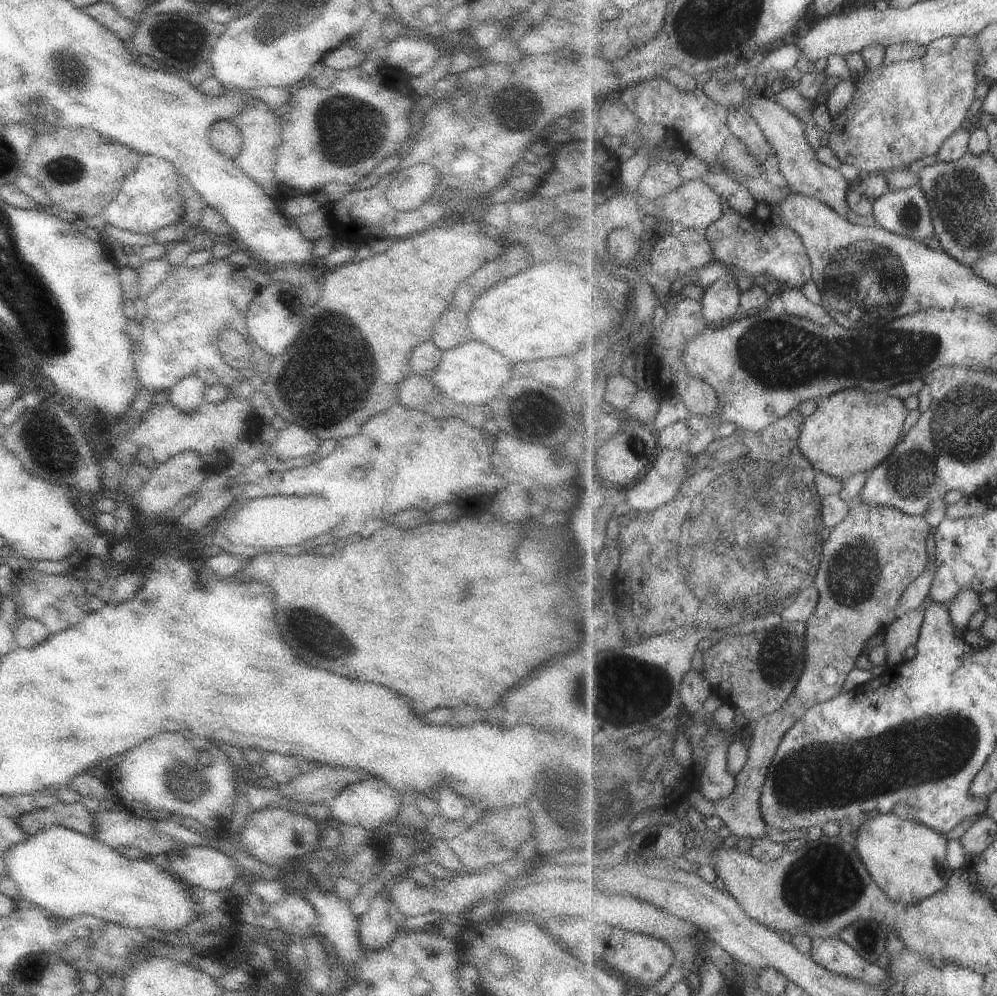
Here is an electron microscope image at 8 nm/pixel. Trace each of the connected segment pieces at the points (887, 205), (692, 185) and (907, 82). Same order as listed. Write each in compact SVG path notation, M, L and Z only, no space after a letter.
M920 183L902 190L890 190L874 203L873 213L881 227L919 241L936 234L931 199Z
M698 179L684 183L678 190L668 193L660 202L665 226L686 229L705 229L723 217L722 198L713 183Z
M948 35L939 38L932 42L922 58L869 69L862 81L855 81L860 86L860 92L855 92L853 101L832 128L830 146L839 154L840 160L862 167L866 175L871 175L908 169L924 156L938 157L944 143L967 126L968 110L976 100L976 88L981 81L977 75L979 46L976 37Z

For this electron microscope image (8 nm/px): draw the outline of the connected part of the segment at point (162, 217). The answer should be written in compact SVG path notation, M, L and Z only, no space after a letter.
M140 154L138 170L126 177L116 198L104 210L103 218L108 224L122 230L128 229L131 232L151 236L154 232L180 221L185 209L180 175L182 174L164 158Z

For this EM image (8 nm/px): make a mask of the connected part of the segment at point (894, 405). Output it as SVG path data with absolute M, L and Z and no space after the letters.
M862 387L846 389L818 401L817 411L807 417L802 428L799 445L818 472L843 481L858 473L871 474L888 460L902 442L906 418L911 411L904 399L887 391L870 392Z

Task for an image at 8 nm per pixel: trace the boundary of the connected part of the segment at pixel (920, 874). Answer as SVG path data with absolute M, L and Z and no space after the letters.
M883 814L870 819L859 828L857 835L853 834L853 836L855 838L854 846L868 870L871 871L875 881L893 899L905 905L915 905L935 895L943 886L948 884L955 873L948 862L948 836L923 822L902 818L899 814Z

